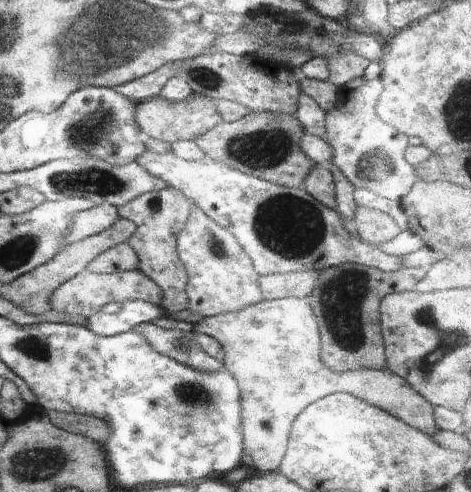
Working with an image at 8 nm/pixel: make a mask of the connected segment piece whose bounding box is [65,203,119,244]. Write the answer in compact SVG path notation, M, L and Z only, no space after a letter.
M100 203L94 204L94 207L90 208L90 210L82 211L78 215L74 215L74 228L67 228L70 232L65 236L66 244L74 243L81 239L86 239L87 237L106 231L110 226L112 226L112 224L117 222L119 218L117 210L118 208L113 205Z

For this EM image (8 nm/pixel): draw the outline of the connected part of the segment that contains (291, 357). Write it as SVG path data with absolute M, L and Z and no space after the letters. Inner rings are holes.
M264 299L236 311L208 317L204 324L200 322L193 326L195 333L208 334L222 345L224 362L238 380L244 408L244 454L252 458L256 470L272 472L278 468L288 442L288 424L292 424L294 416L310 402L332 392L348 392L368 404L386 408L386 412L426 434L438 432L434 406L422 400L422 396L418 396L400 376L394 376L388 370L358 368L334 372L326 368L320 360L318 324L306 300ZM262 382L266 382L266 386L258 386Z

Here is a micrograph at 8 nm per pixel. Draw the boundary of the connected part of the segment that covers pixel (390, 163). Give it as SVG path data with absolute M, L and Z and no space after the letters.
M356 78L352 86L350 98L342 88L338 88L336 110L326 114L326 132L334 162L354 186L368 188L392 201L401 200L412 186L412 172L415 170L402 156L404 148L409 146L409 136L398 134L376 116L375 106L382 94L380 80Z

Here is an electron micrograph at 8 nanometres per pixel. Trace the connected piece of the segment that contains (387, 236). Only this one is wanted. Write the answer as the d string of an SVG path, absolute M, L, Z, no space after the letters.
M360 206L354 210L354 222L366 242L386 242L393 240L401 232L398 224L388 214Z

